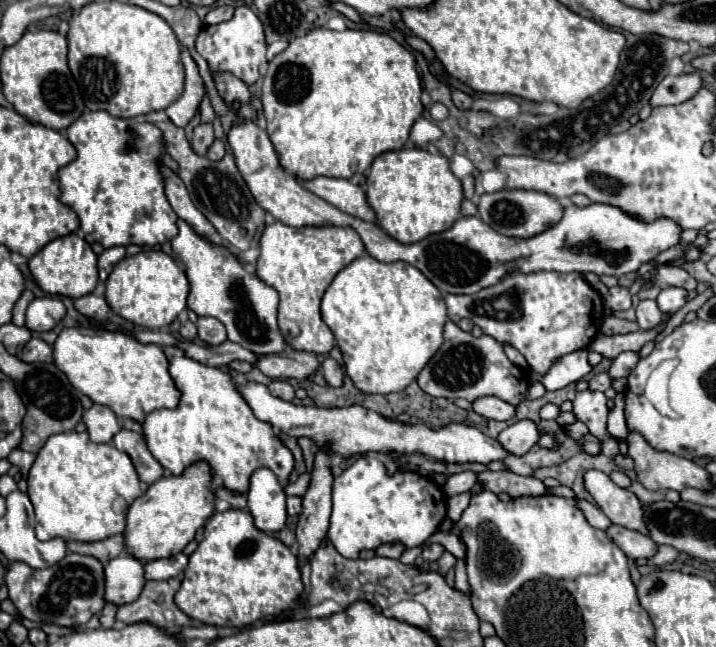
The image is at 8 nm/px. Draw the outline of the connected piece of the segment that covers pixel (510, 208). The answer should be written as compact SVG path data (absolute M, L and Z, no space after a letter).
M499 190L493 194L483 194L479 198L477 208L479 208L479 218L485 224L495 228L495 232L513 238L535 236L545 228L557 224L563 216L563 204L557 198L535 190Z

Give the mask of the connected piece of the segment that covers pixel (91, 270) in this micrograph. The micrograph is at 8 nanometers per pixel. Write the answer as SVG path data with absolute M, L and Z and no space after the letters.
M67 234L49 242L41 252L37 252L29 260L29 270L43 292L55 294L55 296L67 296L67 298L81 298L81 296L91 294L99 280L97 256L91 250L91 246L77 234Z

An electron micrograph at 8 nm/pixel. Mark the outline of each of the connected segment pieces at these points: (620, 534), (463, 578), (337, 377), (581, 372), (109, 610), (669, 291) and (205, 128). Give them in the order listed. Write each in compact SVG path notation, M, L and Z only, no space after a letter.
M611 524L607 530L607 536L625 552L625 556L633 558L633 560L639 560L639 558L651 558L657 550L657 544L649 538L649 536L643 536L639 532L633 532L633 530L627 530L623 526L617 526L617 524Z
M457 560L457 564L455 564L455 588L465 594L469 592L467 574L465 574L465 560Z
M327 358L327 360L321 364L321 370L323 370L323 376L325 376L325 380L327 380L329 386L333 386L333 388L343 386L345 372L343 372L343 368L341 368L333 358Z
M577 350L577 352L571 352L563 358L559 358L549 368L549 372L545 376L537 376L537 380L549 392L555 392L555 390L561 390L569 384L583 380L587 374L591 374L591 370L593 370L593 366L587 360L587 350Z
M107 604L103 608L103 612L99 612L99 622L101 622L103 628L111 628L115 624L115 612L117 612L115 604Z
M663 288L661 294L657 296L657 304L665 314L675 314L683 304L687 302L687 290L685 288Z
M199 124L193 132L193 138L191 138L191 148L195 154L199 156L205 156L207 150L211 148L213 144L213 126L211 124Z

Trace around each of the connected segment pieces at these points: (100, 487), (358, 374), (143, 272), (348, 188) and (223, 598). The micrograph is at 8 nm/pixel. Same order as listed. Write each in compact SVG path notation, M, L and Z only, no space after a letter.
M63 432L53 434L39 450L37 460L29 470L29 498L35 508L35 532L39 540L51 540L55 536L63 540L105 540L107 536L121 534L125 530L125 512L135 498L141 496L141 482L131 458L119 452L113 444L95 444L87 432Z
M363 254L335 276L321 300L321 316L341 348L345 372L355 386L369 394L391 394L407 388L443 344L447 306L439 288L433 286L415 266L407 262L385 264Z
M161 250L125 256L109 274L105 286L105 300L111 306L113 314L125 318L135 326L151 330L161 330L169 326L179 316L179 312L185 310L189 296L189 280L185 272L169 254Z
M317 176L313 180L301 180L301 184L309 192L317 194L325 202L339 208L341 212L347 212L367 222L375 222L375 214L369 208L361 186L355 186L345 178L327 178L327 176Z
M227 510L227 512L215 512L205 522L205 534L199 542L197 550L189 556L189 564L183 572L181 588L175 594L175 604L189 616L203 624L213 626L247 626L255 620L279 614L287 608L295 608L297 598L303 590L301 572L297 566L297 556L291 554L291 550L279 542L277 538L257 530L253 526L253 516L245 510Z

